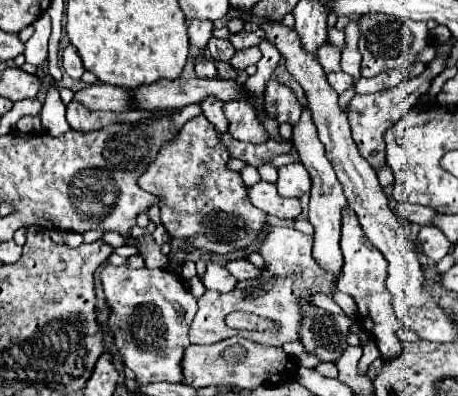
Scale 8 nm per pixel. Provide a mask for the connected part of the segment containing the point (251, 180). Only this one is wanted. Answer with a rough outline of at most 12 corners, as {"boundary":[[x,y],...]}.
{"boundary":[[252,166],[240,170],[244,186],[254,186],[260,174]]}

